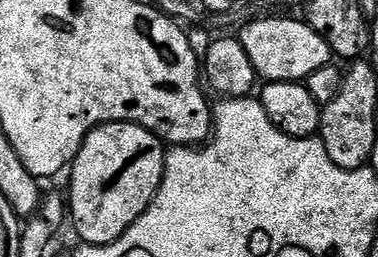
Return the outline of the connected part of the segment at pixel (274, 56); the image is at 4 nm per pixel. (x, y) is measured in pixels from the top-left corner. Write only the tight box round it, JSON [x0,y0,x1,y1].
[240,18,332,83]

